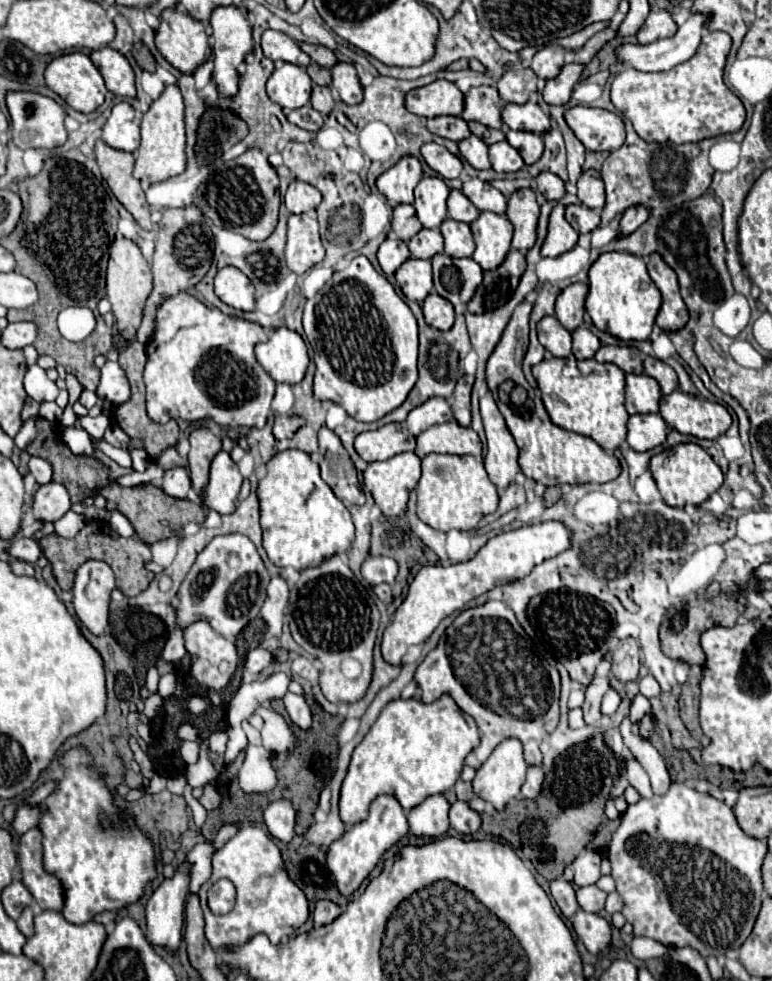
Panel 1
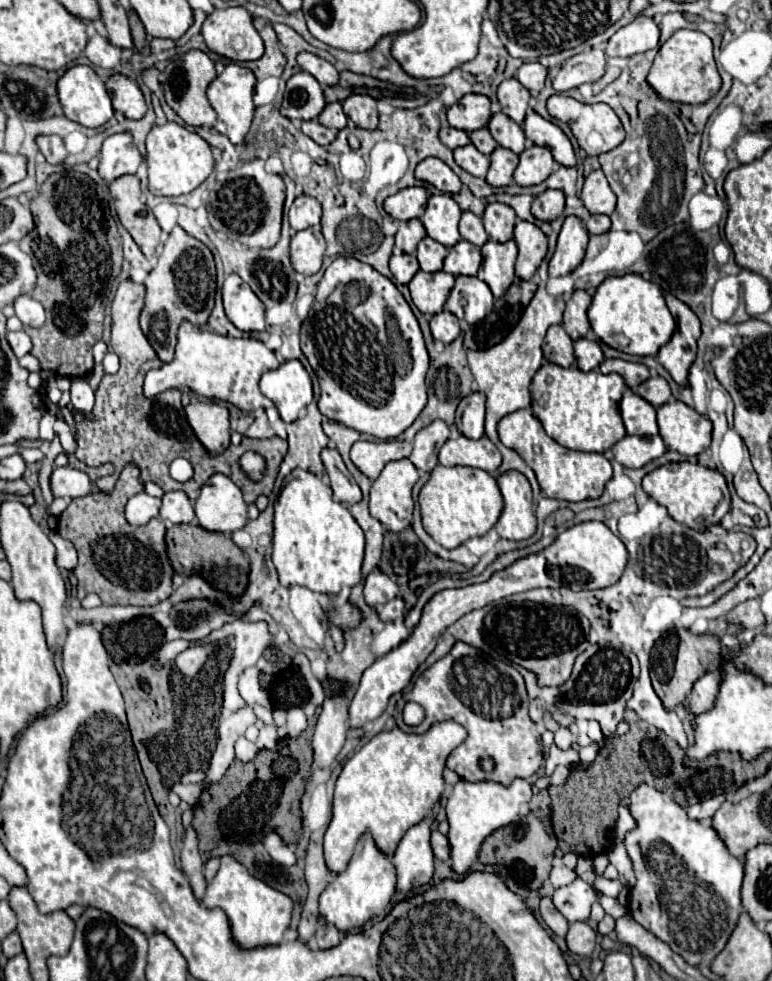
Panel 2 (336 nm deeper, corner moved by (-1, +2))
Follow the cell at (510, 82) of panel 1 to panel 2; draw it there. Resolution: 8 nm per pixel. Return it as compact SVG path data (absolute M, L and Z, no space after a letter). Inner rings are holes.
M504 80L504 84L500 84L498 88L498 100L502 106L502 112L512 118L516 124L522 124L526 118L526 110L528 110L528 100L530 100L530 92L516 80Z

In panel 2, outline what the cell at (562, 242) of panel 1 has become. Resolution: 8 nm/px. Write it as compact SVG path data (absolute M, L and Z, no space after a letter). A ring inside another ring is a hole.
M568 216L560 230L556 252L550 260L550 276L568 276L574 272L584 260L588 238L590 234L584 222L576 216Z

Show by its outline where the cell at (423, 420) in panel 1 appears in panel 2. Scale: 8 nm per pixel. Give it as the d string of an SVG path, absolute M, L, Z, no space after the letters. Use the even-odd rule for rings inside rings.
M434 420L430 426L422 428L414 438L414 450L410 454L410 462L418 470L432 472L438 466L438 450L448 440L450 430L442 420Z

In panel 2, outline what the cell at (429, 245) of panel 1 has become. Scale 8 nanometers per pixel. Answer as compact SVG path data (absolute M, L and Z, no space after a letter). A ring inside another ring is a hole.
M424 238L418 244L418 252L416 252L420 268L424 272L438 272L438 270L442 270L446 254L448 254L448 248L442 246L442 244L438 244L432 238Z

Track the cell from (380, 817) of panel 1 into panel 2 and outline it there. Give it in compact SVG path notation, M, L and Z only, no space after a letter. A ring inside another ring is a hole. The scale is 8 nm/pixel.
M360 836L354 856L348 868L334 878L334 882L320 896L320 916L334 924L340 932L352 932L372 918L376 918L388 906L390 898L396 892L396 872L392 868L392 860L384 856L376 844L372 844L372 836Z

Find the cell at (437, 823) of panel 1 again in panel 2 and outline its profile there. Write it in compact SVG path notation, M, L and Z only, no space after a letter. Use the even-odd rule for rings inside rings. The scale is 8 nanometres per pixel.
M434 814L424 818L420 824L412 826L402 838L402 842L398 844L398 850L392 858L396 878L398 878L398 884L396 884L398 892L410 892L432 880L434 856L428 844L432 820L434 820Z

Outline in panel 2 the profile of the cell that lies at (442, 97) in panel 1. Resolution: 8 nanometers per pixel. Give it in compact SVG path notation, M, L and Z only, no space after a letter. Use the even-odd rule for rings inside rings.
M468 94L460 98L446 112L446 120L450 122L450 126L464 132L474 132L484 128L490 122L490 118L492 118L490 100L488 96L480 96L480 94Z

